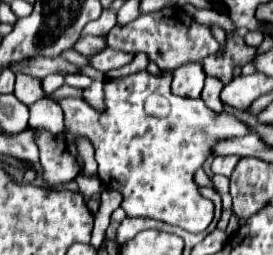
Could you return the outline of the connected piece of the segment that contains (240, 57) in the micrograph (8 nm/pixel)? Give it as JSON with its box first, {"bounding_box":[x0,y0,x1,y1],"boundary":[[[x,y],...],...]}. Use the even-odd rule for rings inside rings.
{"bounding_box":[201,34,255,84],"boundary":[[[231,34],[231,36],[227,36],[225,46],[215,56],[205,58],[201,62],[201,66],[207,76],[219,78],[223,84],[229,84],[233,78],[233,66],[243,66],[253,56],[255,56],[255,48],[245,46],[245,42],[241,38],[233,38],[233,34]]]}

